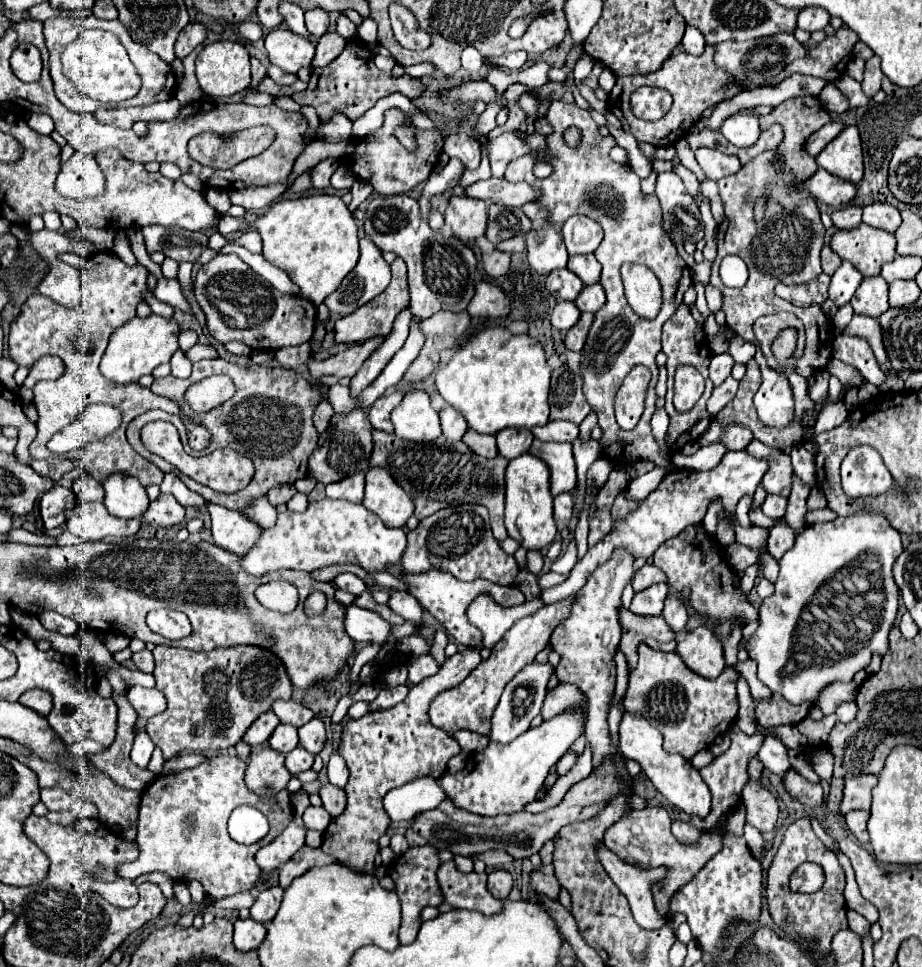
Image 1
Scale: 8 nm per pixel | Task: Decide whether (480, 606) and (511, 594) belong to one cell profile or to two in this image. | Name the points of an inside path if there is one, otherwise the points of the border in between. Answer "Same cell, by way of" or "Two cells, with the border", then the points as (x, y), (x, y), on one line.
Two cells, with the border (469, 622), (465, 615), (467, 607), (481, 593), (492, 595), (494, 600), (499, 601), (500, 604), (507, 605), (507, 607), (523, 604), (525, 601)

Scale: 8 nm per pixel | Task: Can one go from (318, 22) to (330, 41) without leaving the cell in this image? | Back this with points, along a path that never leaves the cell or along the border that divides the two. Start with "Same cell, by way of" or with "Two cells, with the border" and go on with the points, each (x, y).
Two cells, with the border (316, 42), (322, 36), (324, 36), (324, 34), (326, 34), (328, 30), (328, 13)

